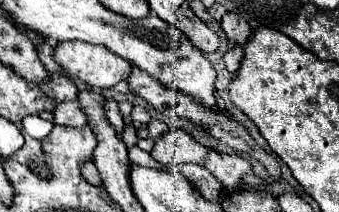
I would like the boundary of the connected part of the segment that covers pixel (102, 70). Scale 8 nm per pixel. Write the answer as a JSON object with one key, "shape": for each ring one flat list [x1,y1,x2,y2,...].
{"shape":[[70,40,70,42,62,42,56,46,54,58,62,64,64,74,68,74,72,80,84,80,90,88,112,88,116,86,120,80,126,80,128,74,132,72,132,62,114,54,112,50,108,50,106,46,100,44,88,44,82,40]]}

